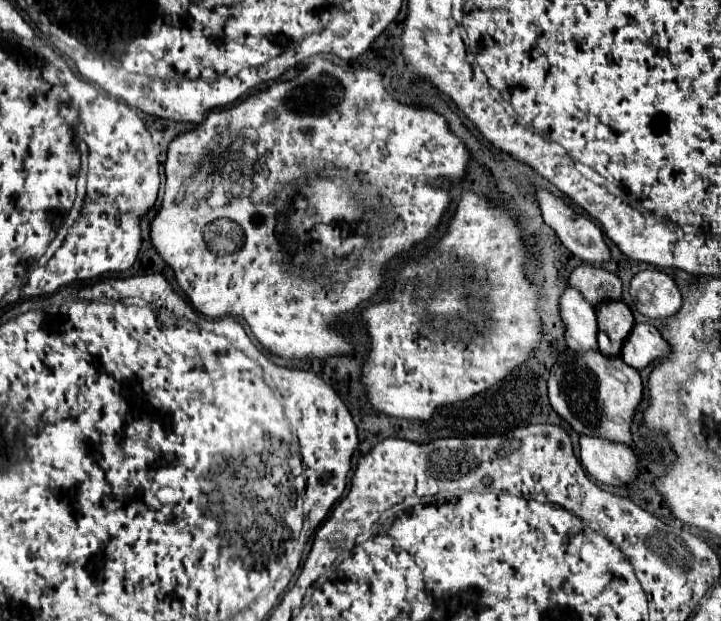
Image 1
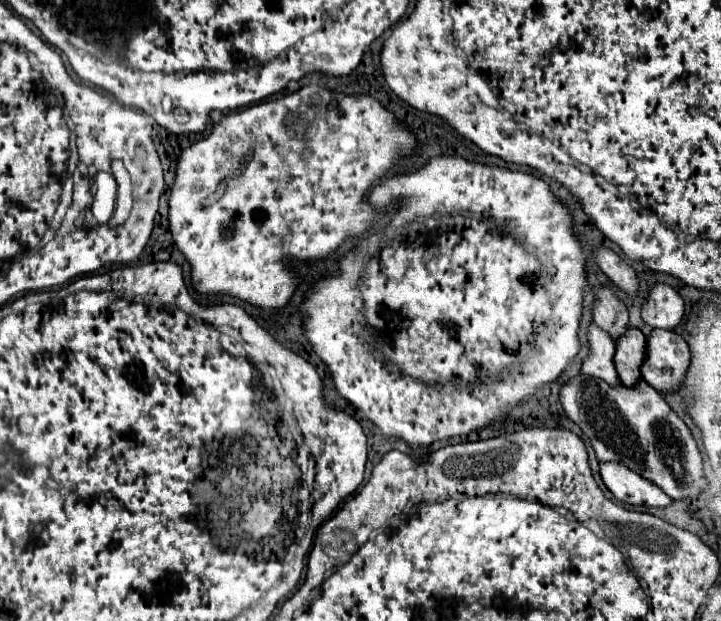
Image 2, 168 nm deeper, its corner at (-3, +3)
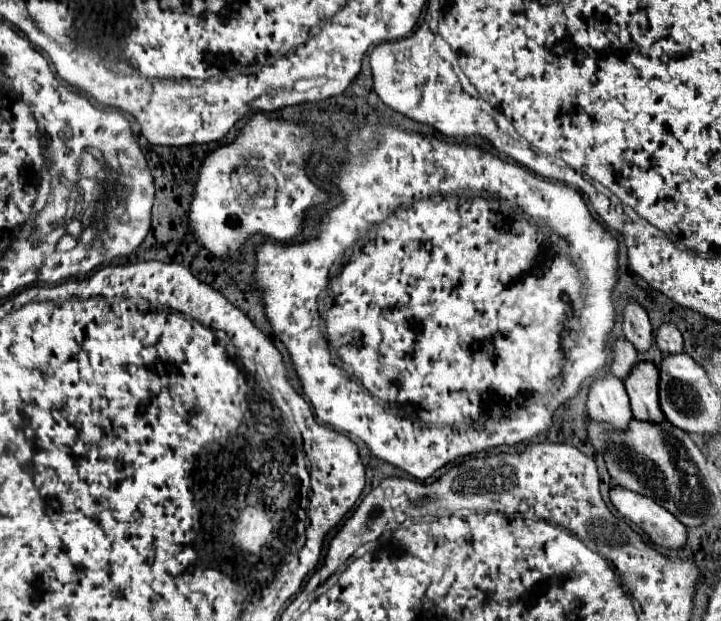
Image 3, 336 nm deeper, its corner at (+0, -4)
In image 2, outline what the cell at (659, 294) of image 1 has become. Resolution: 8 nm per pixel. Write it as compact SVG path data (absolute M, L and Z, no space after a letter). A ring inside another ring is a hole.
M668 284L650 286L648 298L642 304L642 320L652 328L672 330L684 314L682 296Z

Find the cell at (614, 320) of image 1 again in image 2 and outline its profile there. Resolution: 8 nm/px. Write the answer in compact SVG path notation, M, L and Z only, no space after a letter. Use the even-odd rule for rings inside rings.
M628 328L620 340L616 338L614 366L622 384L632 386L640 378L640 364L646 354L646 336L638 328Z

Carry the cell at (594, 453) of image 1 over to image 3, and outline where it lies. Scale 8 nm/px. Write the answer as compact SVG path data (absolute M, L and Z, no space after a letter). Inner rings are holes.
M613 487L611 503L625 519L633 521L637 527L643 529L653 545L673 551L685 547L687 527L681 525L665 507L653 503L653 499L635 495L625 487Z

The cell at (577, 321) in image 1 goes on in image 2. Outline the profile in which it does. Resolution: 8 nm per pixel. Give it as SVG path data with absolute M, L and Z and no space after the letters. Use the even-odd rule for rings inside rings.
M594 322L588 324L588 356L582 362L582 372L594 378L602 378L610 384L618 384L618 374L614 368L614 342L604 332L598 328Z

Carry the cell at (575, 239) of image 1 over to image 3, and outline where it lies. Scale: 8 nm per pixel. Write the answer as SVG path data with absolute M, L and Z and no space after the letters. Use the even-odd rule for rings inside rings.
M629 299L623 311L623 333L625 333L625 339L629 339L629 343L633 343L633 347L639 353L649 351L653 343L653 327L643 307L633 303L633 299Z

